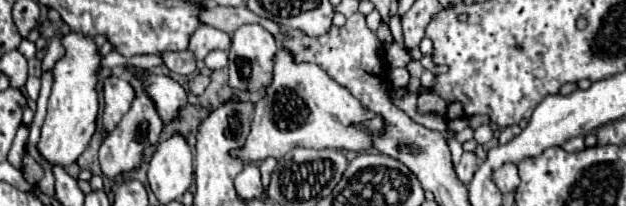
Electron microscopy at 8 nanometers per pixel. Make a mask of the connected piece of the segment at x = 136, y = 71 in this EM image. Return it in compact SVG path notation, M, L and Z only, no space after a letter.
M124 66L124 70L130 76L142 80L146 94L154 100L154 106L164 124L170 124L172 120L178 118L180 108L188 102L188 92L178 82L174 82L168 76L146 74L142 68L136 68L136 66Z

